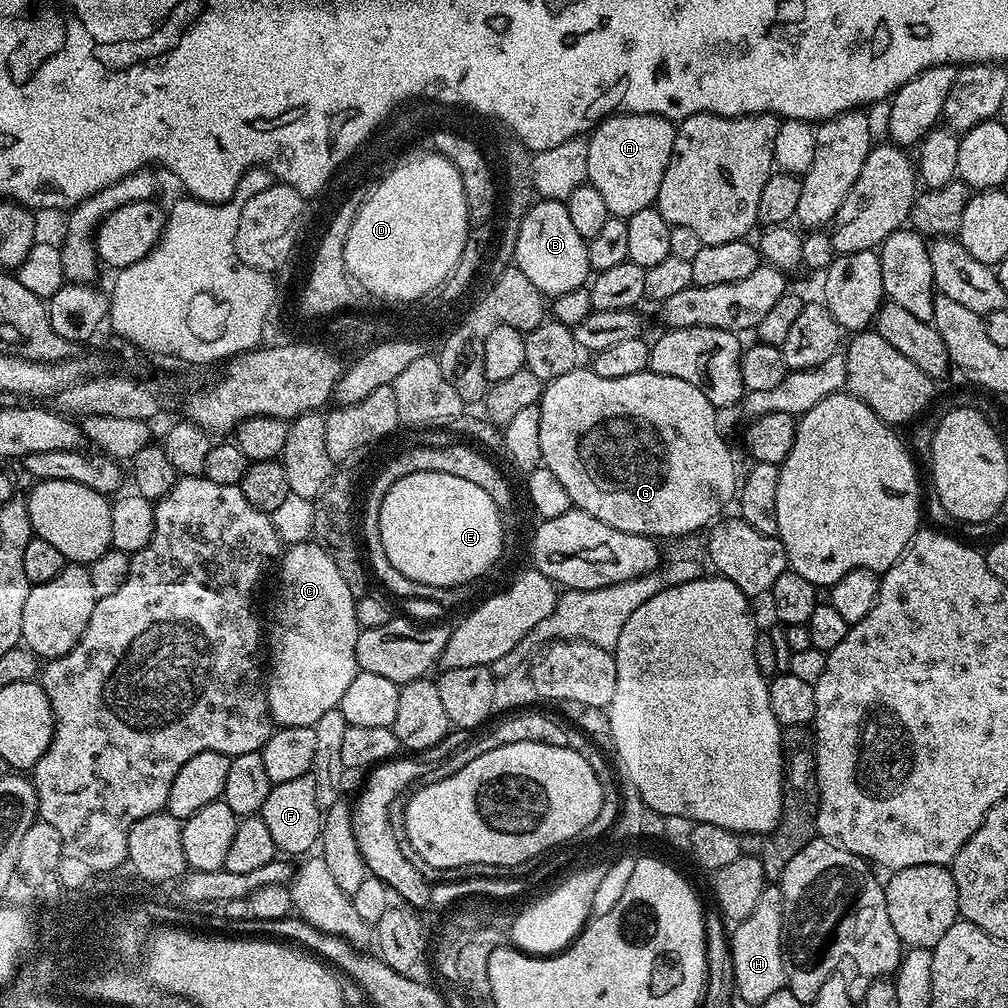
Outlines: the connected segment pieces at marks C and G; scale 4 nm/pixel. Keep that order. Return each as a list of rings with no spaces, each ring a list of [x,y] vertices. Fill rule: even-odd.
[[[305,542],[301,544],[293,544],[283,553],[282,559],[279,561],[280,568],[280,593],[276,596],[276,605],[272,608],[272,633],[267,633],[266,644],[272,647],[272,668],[270,664],[270,675],[266,680],[268,690],[268,709],[272,712],[272,719],[279,727],[289,728],[290,726],[306,726],[311,728],[318,722],[318,718],[322,718],[322,714],[326,714],[326,710],[338,708],[342,694],[346,694],[350,682],[354,682],[357,674],[356,666],[356,639],[360,633],[360,628],[356,623],[356,601],[357,597],[352,596],[352,588],[348,585],[346,577],[340,573],[340,568],[336,565],[336,560],[332,556],[323,543]]]
[[[580,366],[575,372],[562,374],[562,378],[547,381],[544,384],[544,393],[540,396],[538,407],[540,409],[538,442],[543,467],[549,468],[554,474],[554,478],[558,478],[558,482],[562,482],[562,486],[566,486],[566,492],[570,494],[575,507],[606,522],[606,526],[614,526],[614,530],[653,538],[688,536],[691,532],[698,531],[699,528],[707,529],[721,515],[719,512],[731,500],[733,503],[734,497],[737,495],[738,472],[736,476],[736,464],[732,461],[732,452],[728,449],[728,444],[724,441],[719,426],[716,425],[718,410],[710,402],[710,398],[706,398],[706,394],[702,394],[702,390],[698,390],[696,386],[690,386],[690,382],[682,382],[682,378],[663,376],[651,370],[629,374],[626,378],[598,378],[598,374],[594,374],[587,367]]]

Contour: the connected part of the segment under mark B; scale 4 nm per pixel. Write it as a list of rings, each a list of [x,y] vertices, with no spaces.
[[[540,198],[529,207],[516,235],[514,264],[548,298],[566,294],[566,290],[578,290],[589,283],[588,241],[574,230],[565,201]]]

